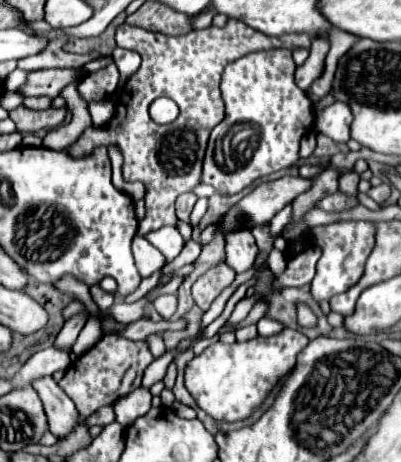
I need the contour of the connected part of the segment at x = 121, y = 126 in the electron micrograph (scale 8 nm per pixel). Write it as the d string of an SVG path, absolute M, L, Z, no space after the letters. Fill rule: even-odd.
M228 19L226 27L212 25L208 29L190 31L186 35L176 35L176 37L122 23L116 29L116 41L124 49L138 51L142 55L142 65L126 81L114 117L102 127L90 125L70 147L66 147L66 151L72 157L86 157L86 155L92 155L96 147L102 147L102 145L114 145L120 149L120 153L124 157L124 163L122 163L124 181L142 181L146 185L146 197L144 197L146 217L140 221L140 235L146 235L164 225L176 225L176 213L174 213L176 197L180 193L192 191L200 183L202 159L204 159L208 135L210 135L212 127L224 119L224 101L220 97L220 79L222 79L224 67L248 53L270 49L270 47L282 47L282 41L274 39L274 37L266 37L260 31L254 31L252 27L248 27L246 23L242 23L238 19ZM158 97L170 97L180 107L180 117L174 123L158 125L150 119L148 107Z

